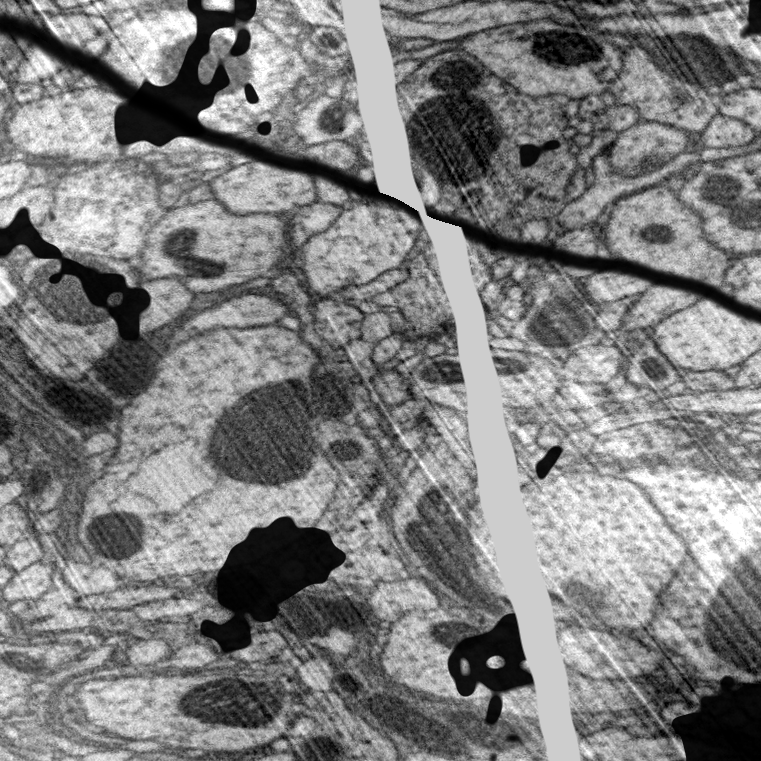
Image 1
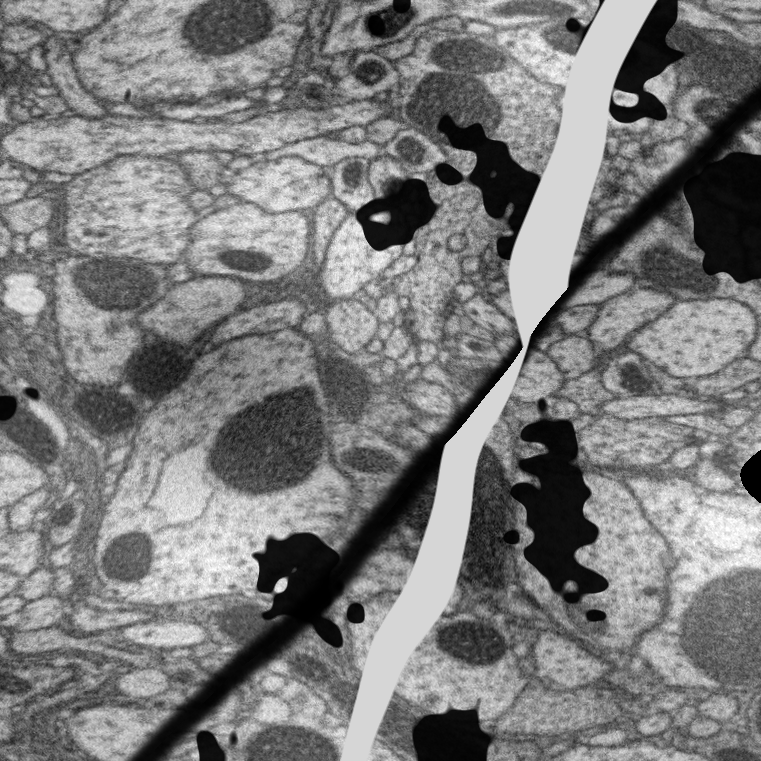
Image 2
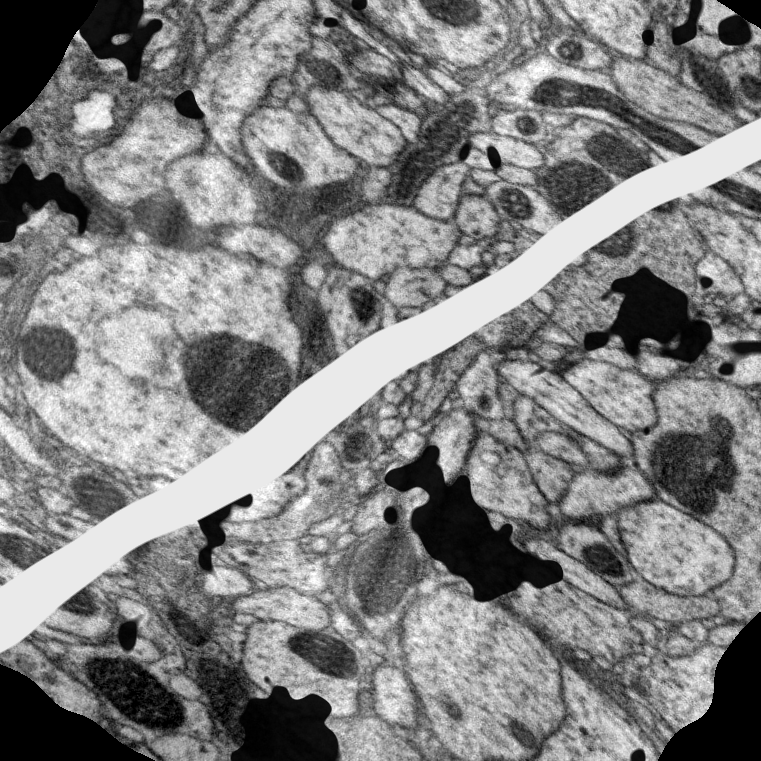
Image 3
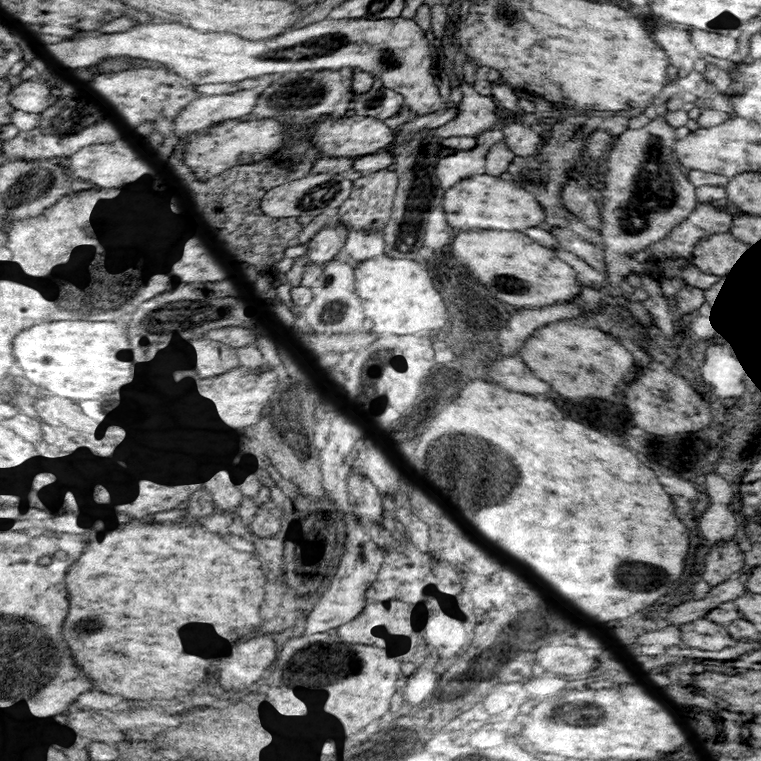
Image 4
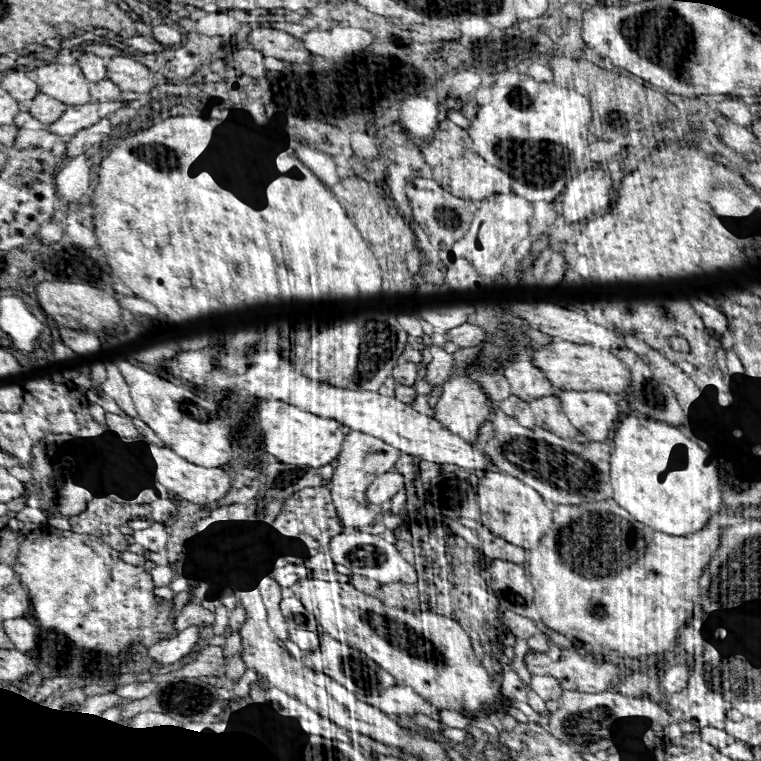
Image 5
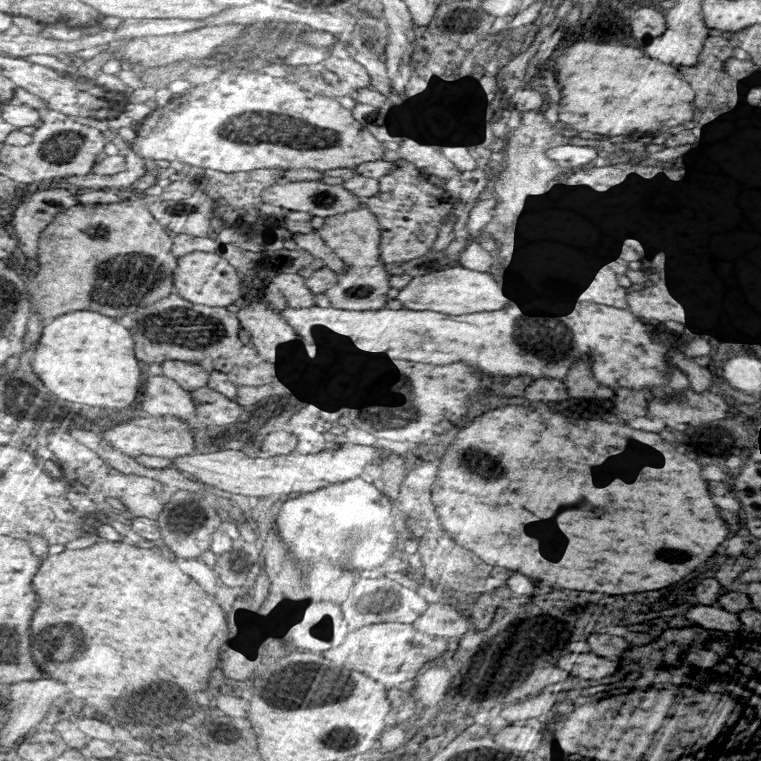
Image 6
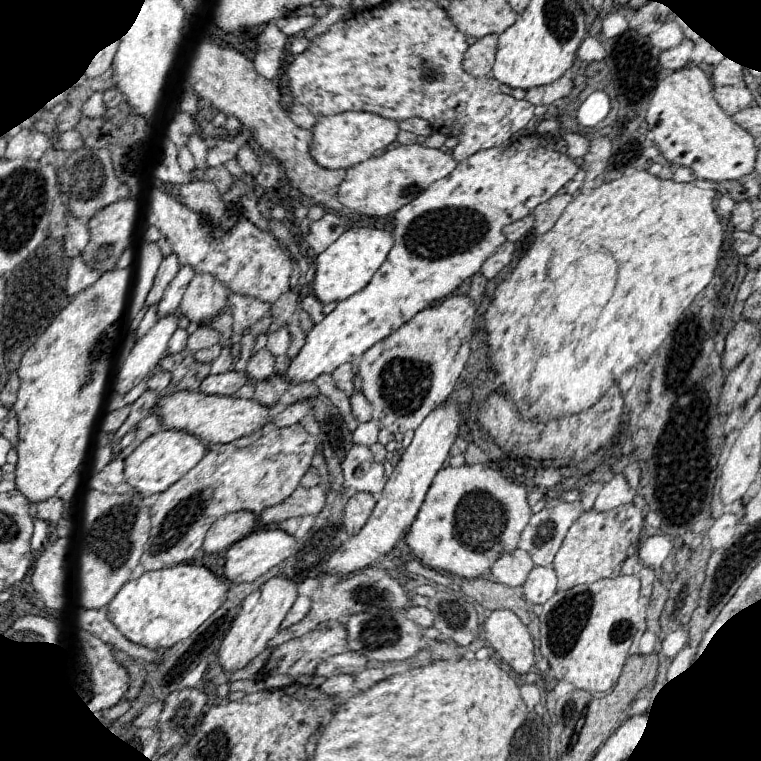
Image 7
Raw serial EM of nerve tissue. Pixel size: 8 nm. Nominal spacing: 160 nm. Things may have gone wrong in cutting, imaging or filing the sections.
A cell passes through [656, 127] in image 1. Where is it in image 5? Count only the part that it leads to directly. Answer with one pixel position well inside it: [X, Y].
[575, 671]

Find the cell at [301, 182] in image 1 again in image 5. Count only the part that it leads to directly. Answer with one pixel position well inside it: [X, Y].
[202, 485]

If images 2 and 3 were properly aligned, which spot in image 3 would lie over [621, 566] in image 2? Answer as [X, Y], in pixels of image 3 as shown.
[502, 684]

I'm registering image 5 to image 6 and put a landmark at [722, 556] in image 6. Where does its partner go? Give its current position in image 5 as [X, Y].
[105, 135]

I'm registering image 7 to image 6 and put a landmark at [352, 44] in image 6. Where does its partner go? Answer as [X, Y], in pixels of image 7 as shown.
[85, 205]

